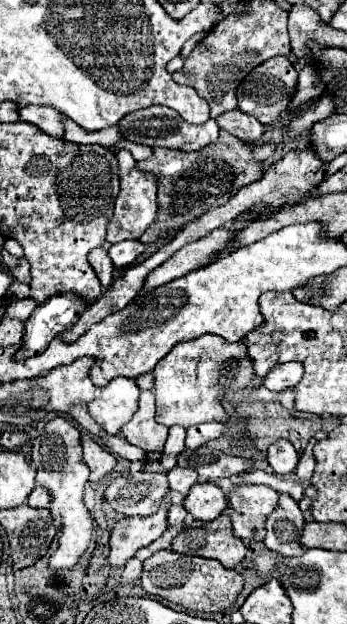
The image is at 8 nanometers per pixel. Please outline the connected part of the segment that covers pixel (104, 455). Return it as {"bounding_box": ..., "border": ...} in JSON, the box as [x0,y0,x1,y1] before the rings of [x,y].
{"bounding_box":[82,440,116,482],"border":[[[82,440],[82,460],[90,468],[90,480],[100,482],[106,474],[110,474],[116,466],[116,456],[102,448],[96,440]]]}

